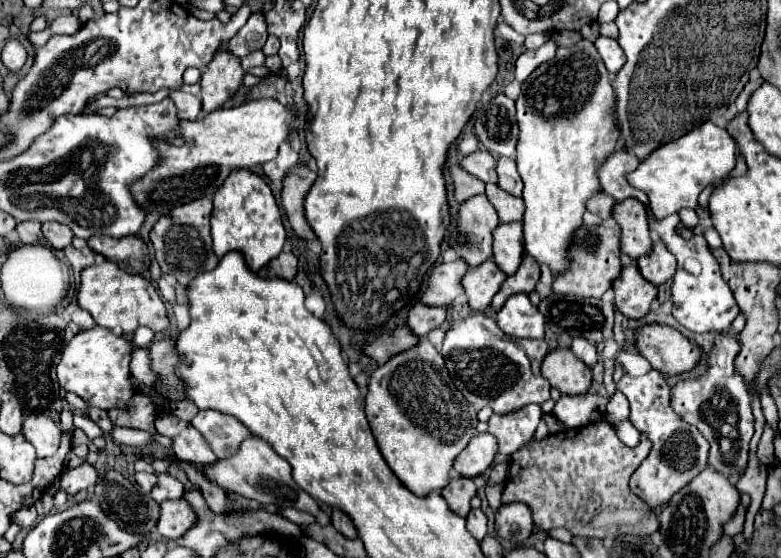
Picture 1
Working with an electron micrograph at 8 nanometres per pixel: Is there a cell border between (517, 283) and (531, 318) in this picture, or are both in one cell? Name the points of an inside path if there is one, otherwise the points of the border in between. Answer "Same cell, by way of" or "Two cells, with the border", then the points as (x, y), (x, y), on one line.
Two cells, with the border (496, 314), (503, 308), (505, 301), (507, 301), (507, 299), (511, 297), (511, 295), (516, 295), (519, 293), (528, 295)

